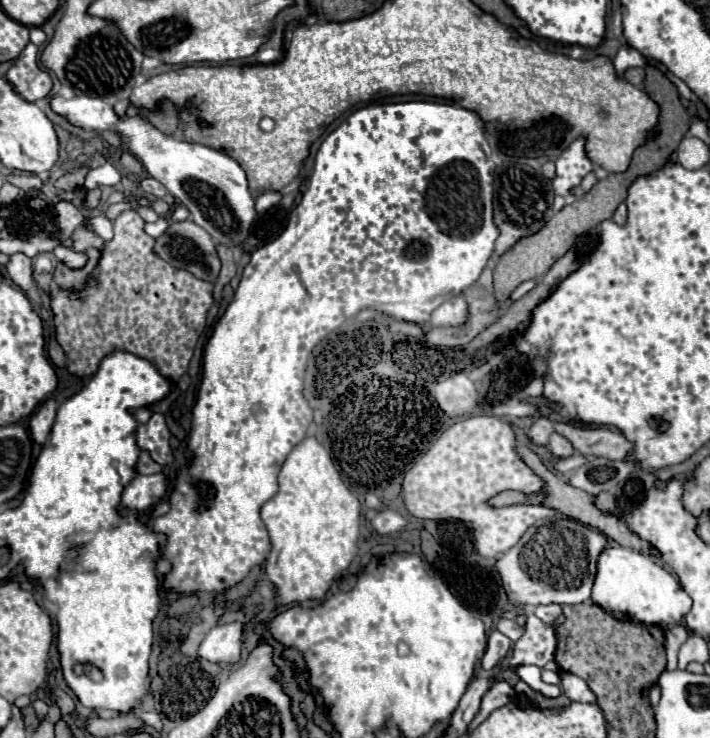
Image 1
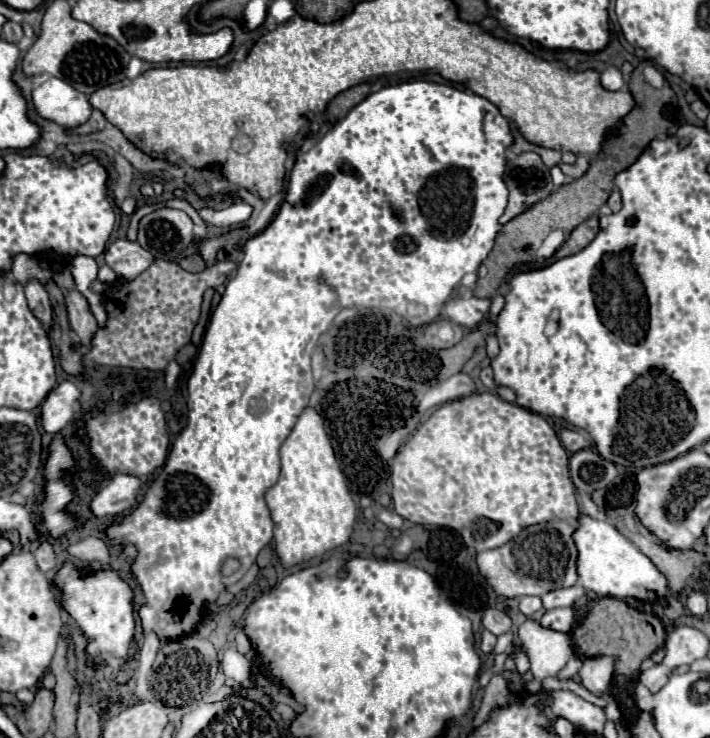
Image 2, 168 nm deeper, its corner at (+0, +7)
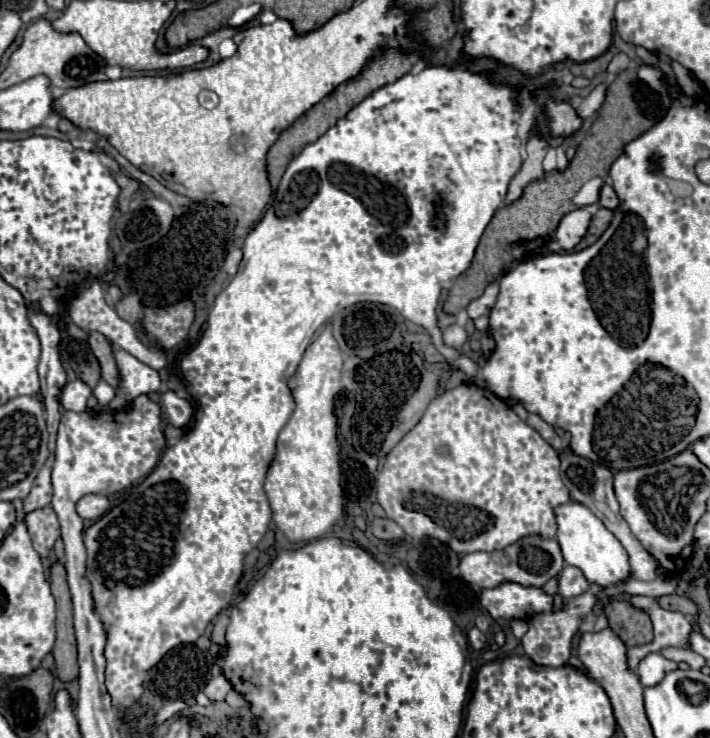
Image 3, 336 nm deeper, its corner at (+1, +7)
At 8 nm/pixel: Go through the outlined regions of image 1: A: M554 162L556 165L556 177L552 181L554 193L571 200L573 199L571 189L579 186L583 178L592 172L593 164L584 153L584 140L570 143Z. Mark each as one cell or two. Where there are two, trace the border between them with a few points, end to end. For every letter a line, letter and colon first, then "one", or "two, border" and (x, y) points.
A: one

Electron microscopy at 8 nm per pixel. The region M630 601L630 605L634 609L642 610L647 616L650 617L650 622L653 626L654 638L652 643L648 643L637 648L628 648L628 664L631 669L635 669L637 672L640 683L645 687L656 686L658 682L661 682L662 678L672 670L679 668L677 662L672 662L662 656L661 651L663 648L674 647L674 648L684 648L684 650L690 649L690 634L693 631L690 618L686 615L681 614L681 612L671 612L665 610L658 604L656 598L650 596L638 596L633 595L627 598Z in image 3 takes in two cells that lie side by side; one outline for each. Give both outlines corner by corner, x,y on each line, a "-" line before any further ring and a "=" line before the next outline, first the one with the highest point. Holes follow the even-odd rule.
633,595
627,598
634,609
642,610
650,617
653,626
654,638
637,648
628,648
628,664
636,669
640,659
650,652
661,653
663,648
674,647
690,649
690,634
693,631
690,618
681,612
665,610
658,604
656,598
650,596
=
650,652
640,659
637,672
640,683
645,687
656,686
662,678
672,670
679,668
677,662
672,662
658,652

